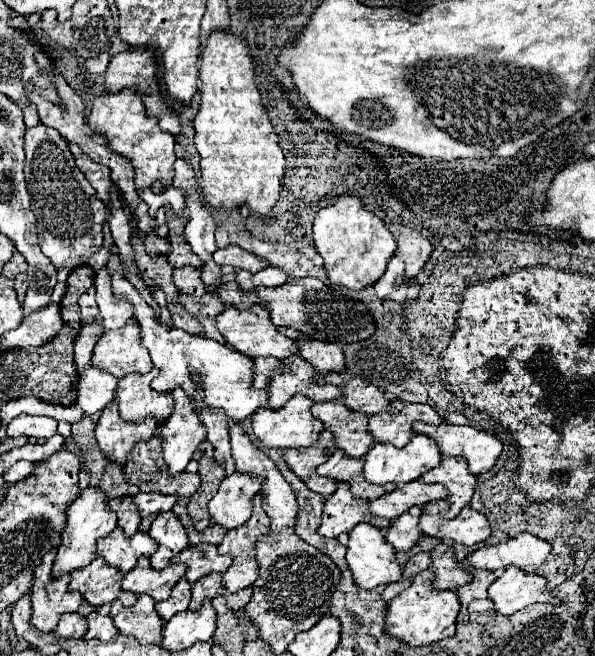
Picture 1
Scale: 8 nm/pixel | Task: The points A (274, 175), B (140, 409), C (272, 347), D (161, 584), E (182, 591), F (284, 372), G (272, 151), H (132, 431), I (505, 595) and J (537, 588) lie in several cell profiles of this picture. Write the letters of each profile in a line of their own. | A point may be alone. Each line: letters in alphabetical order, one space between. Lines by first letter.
A G
B
C
D
E
F
H
I J

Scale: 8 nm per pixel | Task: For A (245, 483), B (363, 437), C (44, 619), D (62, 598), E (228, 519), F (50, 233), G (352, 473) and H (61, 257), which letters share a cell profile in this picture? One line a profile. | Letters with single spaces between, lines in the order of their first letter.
A E
B
C D
F H
G

